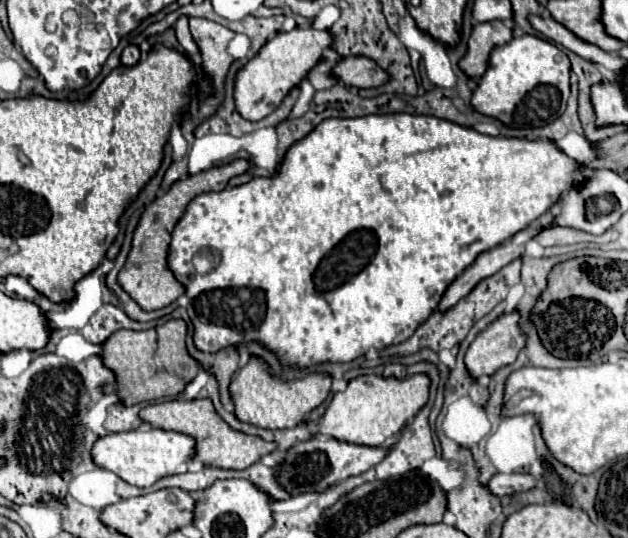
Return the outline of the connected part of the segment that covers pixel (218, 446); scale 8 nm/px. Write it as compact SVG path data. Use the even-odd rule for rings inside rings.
M193 399L193 401L163 401L155 405L147 405L141 409L139 417L159 429L171 429L179 433L193 435L197 439L197 461L203 465L211 467L221 467L221 469L247 469L253 463L257 463L263 455L271 453L277 449L277 443L265 441L255 435L247 435L241 431L231 429L223 417L215 411L211 399Z

